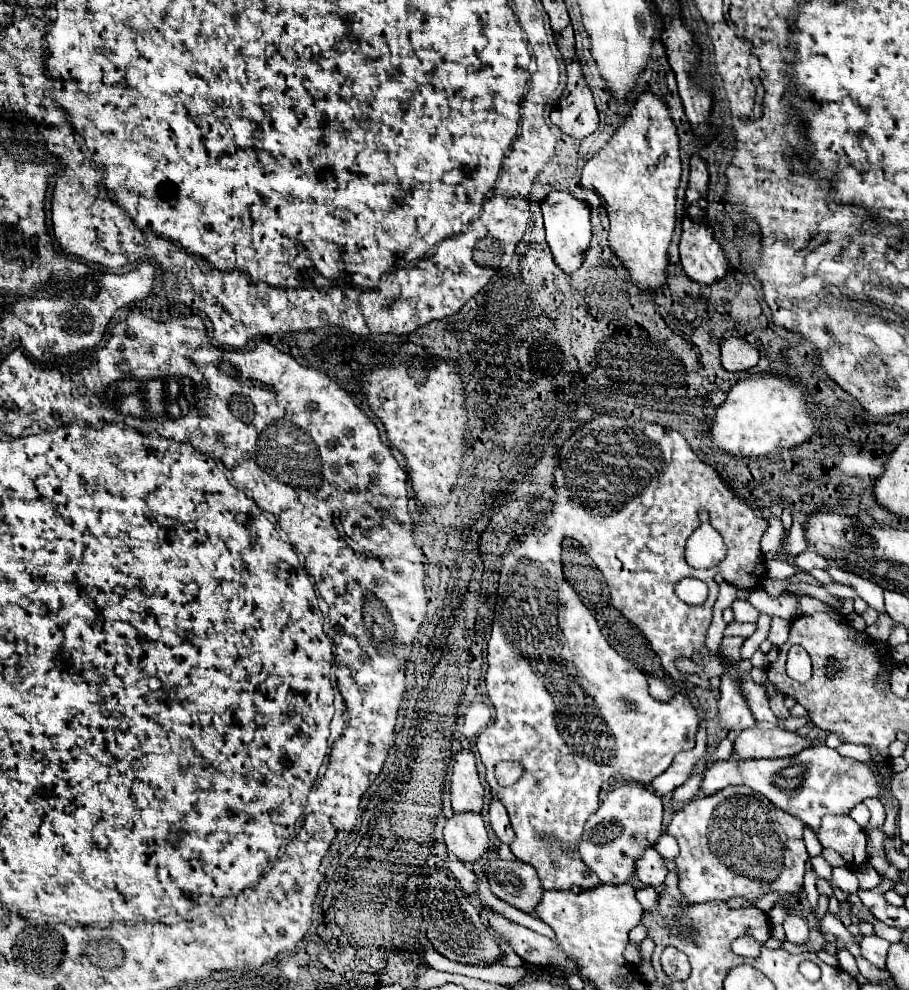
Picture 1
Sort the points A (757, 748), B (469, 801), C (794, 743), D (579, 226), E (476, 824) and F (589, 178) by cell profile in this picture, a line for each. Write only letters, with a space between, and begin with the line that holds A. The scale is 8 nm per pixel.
A C
B
D
E
F

